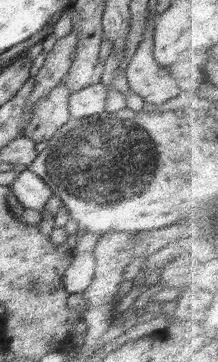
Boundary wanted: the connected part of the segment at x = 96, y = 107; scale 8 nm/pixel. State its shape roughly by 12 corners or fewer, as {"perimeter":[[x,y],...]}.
{"perimeter":[[102,82],[71,92],[72,119],[105,110],[106,85]]}

